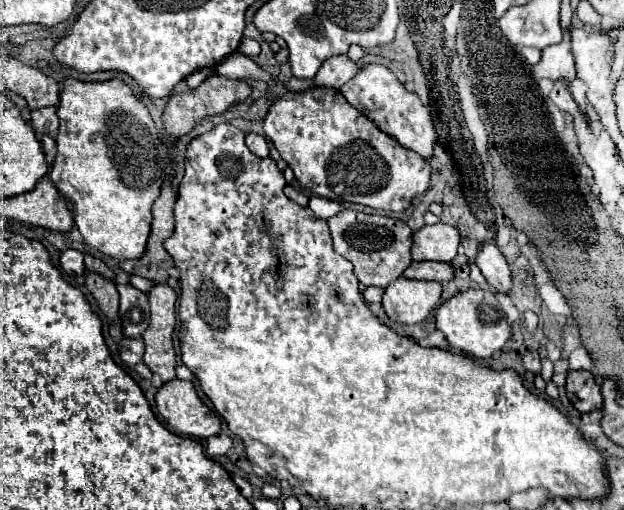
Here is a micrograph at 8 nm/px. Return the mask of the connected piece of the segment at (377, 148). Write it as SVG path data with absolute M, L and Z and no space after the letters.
M334 88L286 92L270 106L264 136L288 162L300 188L320 198L362 204L380 212L404 212L430 184L430 164L384 134Z

